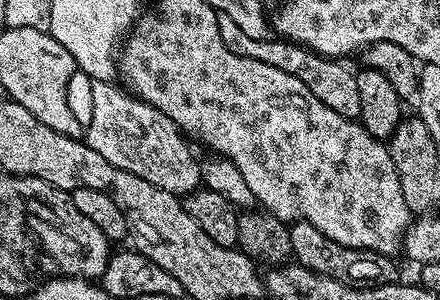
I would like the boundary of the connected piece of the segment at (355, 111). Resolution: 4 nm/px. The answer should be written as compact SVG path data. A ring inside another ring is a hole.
M239 30L226 35L227 45L232 50L240 53L245 58L256 58L265 64L273 64L281 68L281 72L289 72L289 76L297 76L321 104L333 108L341 116L352 120L358 119L361 112L361 96L357 89L356 67L346 66L346 61L338 58L322 57L291 40L279 40L281 42L254 42L251 38L243 38Z

